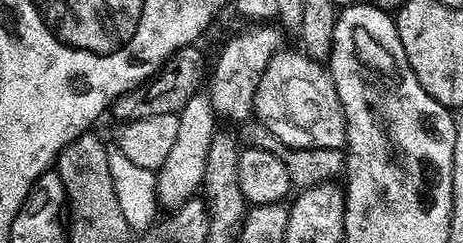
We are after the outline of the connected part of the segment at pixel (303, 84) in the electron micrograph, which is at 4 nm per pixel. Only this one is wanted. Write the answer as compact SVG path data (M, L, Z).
M280 49L271 56L256 85L253 115L287 146L342 148L347 142L347 122L330 70L299 49Z

